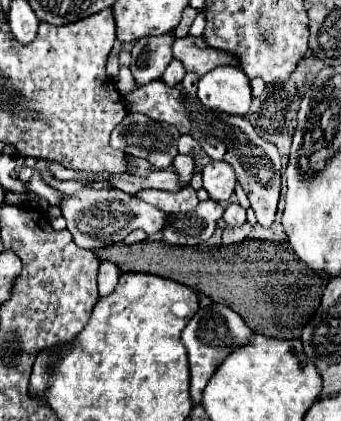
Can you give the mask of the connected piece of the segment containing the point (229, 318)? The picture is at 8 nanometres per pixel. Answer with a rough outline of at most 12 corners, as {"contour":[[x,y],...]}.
{"contour":[[228,306],[198,314],[182,342],[192,402],[254,330]]}

